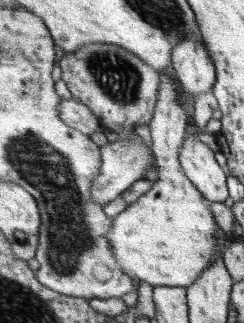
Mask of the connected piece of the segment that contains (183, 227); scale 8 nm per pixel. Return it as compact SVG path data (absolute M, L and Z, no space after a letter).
M171 70L160 73L159 103L149 124L159 180L146 195L114 218L115 227L111 229L109 238L118 265L130 277L151 283L154 287L188 288L195 285L214 264L214 259L221 255L217 234L221 231L221 225L215 218L210 202L184 171L180 150L187 135L188 115L180 103L182 91L173 73Z

